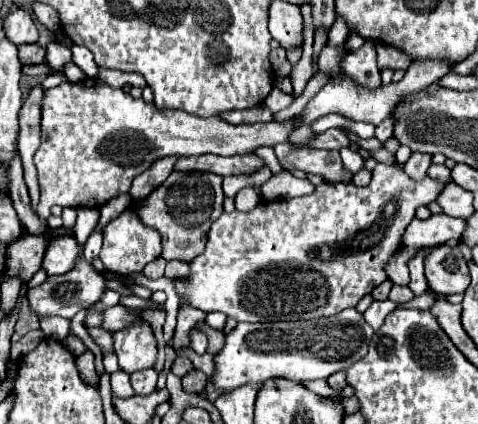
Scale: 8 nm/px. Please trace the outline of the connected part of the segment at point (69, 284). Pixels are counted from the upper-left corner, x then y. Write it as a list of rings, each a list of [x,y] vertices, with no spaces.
[[[83,256],[77,262],[75,270],[69,270],[67,274],[61,276],[47,276],[47,280],[41,286],[29,288],[27,292],[27,300],[29,300],[29,308],[37,318],[49,318],[49,316],[63,316],[63,318],[73,318],[81,308],[87,308],[89,304],[95,304],[101,298],[105,280],[103,276],[91,268]]]

